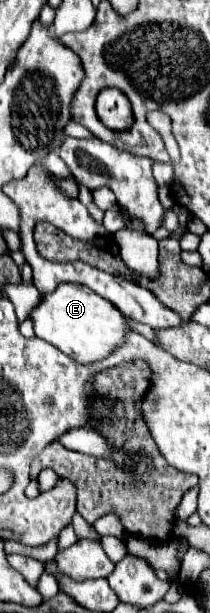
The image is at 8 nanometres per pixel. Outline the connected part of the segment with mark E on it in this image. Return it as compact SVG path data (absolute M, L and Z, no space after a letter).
M63 284L55 294L45 296L31 318L35 322L35 336L53 344L77 364L93 364L107 358L113 350L123 346L125 336L131 332L127 318L109 300L87 290L87 286L75 284Z

